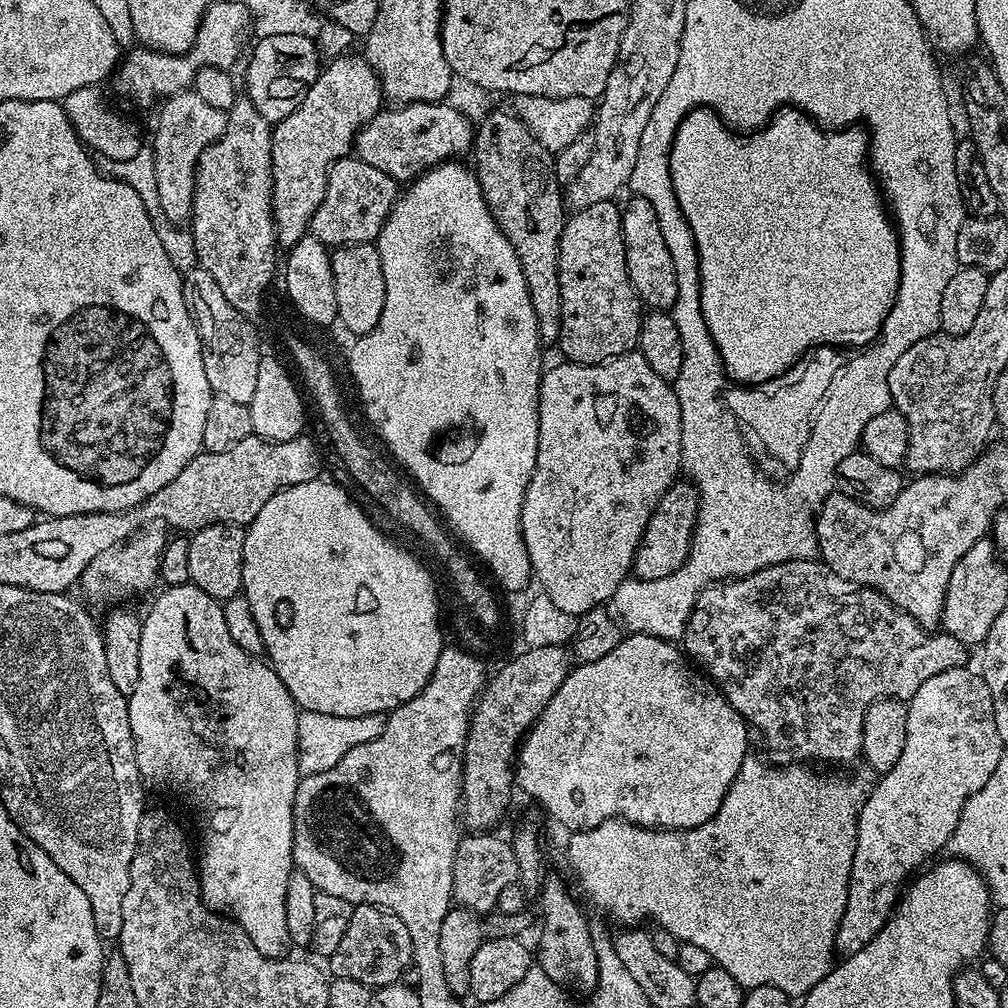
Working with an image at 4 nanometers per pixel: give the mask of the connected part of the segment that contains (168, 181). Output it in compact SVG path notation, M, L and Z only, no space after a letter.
M185 90L169 96L159 105L156 137L150 141L154 154L155 178L158 182L160 210L173 222L184 222L192 215L192 195L196 181L198 158L216 140L223 138L227 113L208 105L194 90Z

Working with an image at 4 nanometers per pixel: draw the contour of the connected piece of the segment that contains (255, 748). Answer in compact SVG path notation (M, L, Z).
M191 582L174 584L163 589L165 592L152 604L148 613L143 613L140 629L142 630L142 646L138 650L138 686L134 686L132 695L128 697L128 713L130 714L130 730L134 738L136 765L140 771L140 779L149 789L161 788L164 792L173 792L180 800L185 800L196 811L200 819L200 856L198 852L198 875L200 878L200 899L209 908L233 919L254 942L266 958L285 959L294 945L290 938L290 929L286 927L286 886L294 871L292 862L292 811L294 810L294 794L300 785L301 775L298 770L298 706L292 701L290 690L278 678L272 665L261 657L251 656L234 638L230 638L230 630L226 626L224 605L206 590L202 590Z

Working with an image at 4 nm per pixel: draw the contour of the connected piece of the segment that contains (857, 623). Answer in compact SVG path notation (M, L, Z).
M819 559L778 562L749 576L729 578L723 582L709 584L698 594L696 605L690 614L682 637L682 648L687 659L720 689L720 693L730 702L730 706L738 710L740 717L755 731L756 728L760 731L760 736L768 747L767 759L777 766L812 762L808 760L817 760L820 764L850 763L855 756L857 759L861 755L862 722L866 718L866 710L870 710L874 702L879 700L907 702L912 699L918 686L922 686L922 682L926 682L929 678L934 678L934 674L942 674L942 670L951 668L962 668L969 663L969 649L961 640L949 636L943 630L929 630L921 627L914 622L914 618L910 618L910 614L894 606L882 594L878 594L873 588L863 588L861 584L844 580Z

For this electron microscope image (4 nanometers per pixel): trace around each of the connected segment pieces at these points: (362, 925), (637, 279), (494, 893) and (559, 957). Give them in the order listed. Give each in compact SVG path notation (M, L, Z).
M357 904L350 914L350 926L338 950L327 957L326 964L332 967L331 975L335 978L354 978L373 990L385 988L387 984L397 983L404 971L409 971L412 963L412 939L410 930L393 912L386 908L376 908L373 904Z
M633 195L631 199L628 205L623 205L620 214L628 277L645 309L670 310L674 306L674 298L678 298L678 274L674 274L670 249L662 239L662 229L658 227L658 218L654 215L652 203L637 195Z
M464 834L460 837L460 845L454 854L454 882L452 883L452 899L459 907L475 914L487 914L495 909L498 894L506 890L506 886L517 883L520 878L518 858L514 858L514 850L507 839L496 834Z
M552 876L541 883L538 903L544 915L544 929L540 932L540 956L538 952L539 968L565 990L591 993L600 980L598 954L594 931L588 925L587 918L580 913L579 902L568 893L567 886L558 877Z

